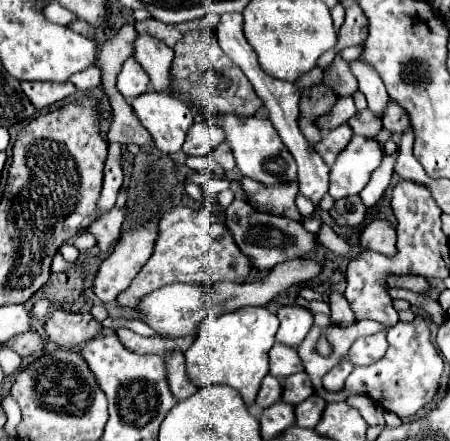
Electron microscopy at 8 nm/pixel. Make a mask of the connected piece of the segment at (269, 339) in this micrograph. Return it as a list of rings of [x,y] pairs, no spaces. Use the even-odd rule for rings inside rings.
[[[242,307],[218,317],[206,317],[198,329],[196,339],[186,351],[186,375],[198,389],[208,385],[234,387],[246,405],[252,405],[262,379],[268,375],[268,351],[274,345],[278,331],[278,317],[266,307]]]

